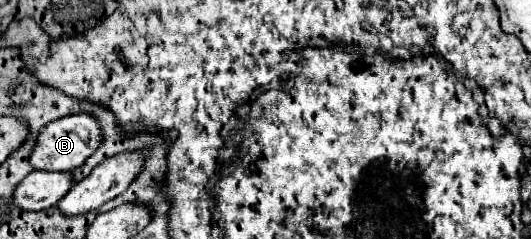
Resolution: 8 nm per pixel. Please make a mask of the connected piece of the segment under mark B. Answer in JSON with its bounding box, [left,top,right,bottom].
[30,113,104,171]

